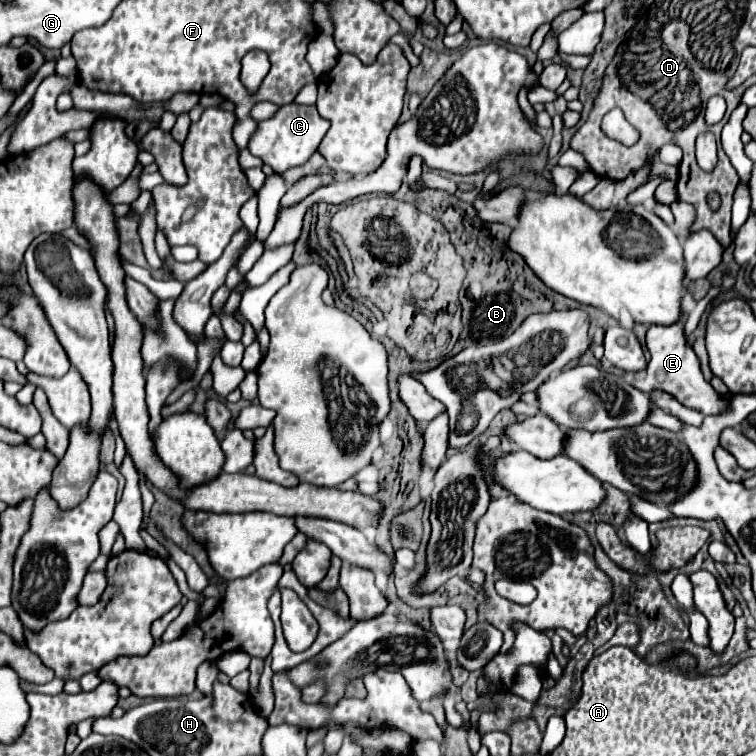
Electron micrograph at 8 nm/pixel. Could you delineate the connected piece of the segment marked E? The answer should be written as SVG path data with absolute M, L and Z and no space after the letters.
M684 317L678 323L670 325L670 327L652 325L648 329L648 335L646 335L646 345L648 345L648 351L650 351L648 377L646 377L644 383L640 383L640 385L634 387L642 389L644 393L666 391L668 395L674 395L674 399L678 399L682 405L686 405L690 409L698 409L704 415L716 415L716 413L728 411L732 397L718 393L704 379L704 375L700 371L700 361L698 361L696 353L692 351L692 347L684 339L682 323L684 323Z

